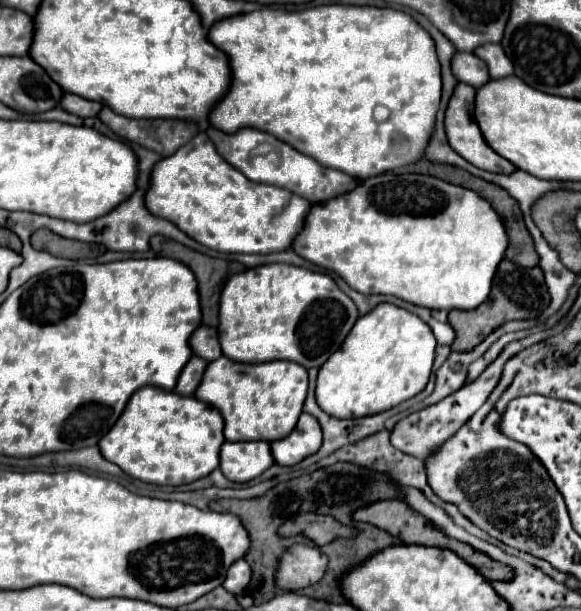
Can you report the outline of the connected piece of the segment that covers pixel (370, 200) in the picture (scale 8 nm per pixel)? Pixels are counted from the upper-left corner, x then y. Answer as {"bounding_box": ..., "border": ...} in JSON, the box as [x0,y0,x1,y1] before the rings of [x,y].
{"bounding_box":[293,174,509,310],"border":[[[379,174],[377,178],[369,178],[363,180],[357,190],[353,190],[353,194],[343,194],[341,198],[333,198],[329,202],[321,202],[321,204],[313,204],[313,210],[309,212],[305,230],[297,236],[297,242],[293,242],[293,250],[309,260],[311,264],[323,266],[327,270],[333,270],[335,274],[339,274],[353,290],[361,292],[361,294],[389,294],[389,296],[397,296],[405,302],[429,308],[429,310],[475,310],[477,306],[481,306],[489,294],[491,294],[491,286],[493,286],[493,278],[497,274],[497,268],[501,264],[501,260],[505,258],[505,250],[509,246],[509,236],[507,230],[499,218],[499,214],[493,210],[493,206],[481,198],[477,192],[467,190],[463,186],[455,186],[449,184],[445,180],[439,180],[435,176],[425,176],[425,174]]]}

